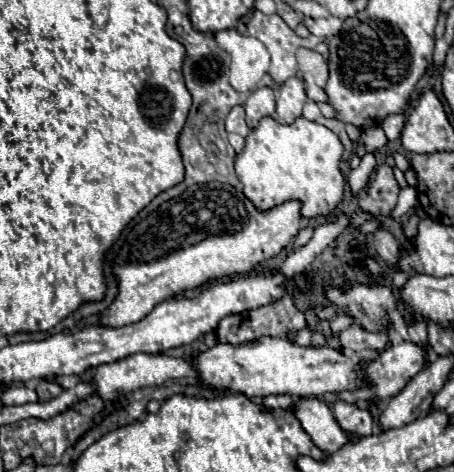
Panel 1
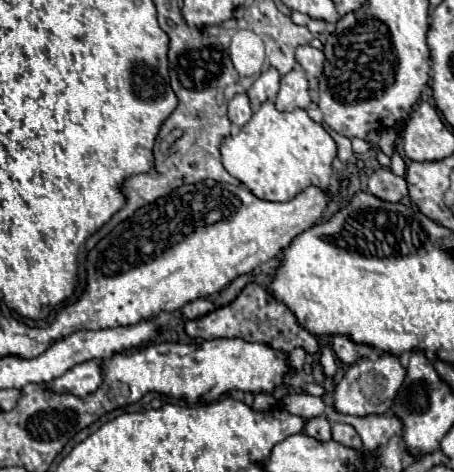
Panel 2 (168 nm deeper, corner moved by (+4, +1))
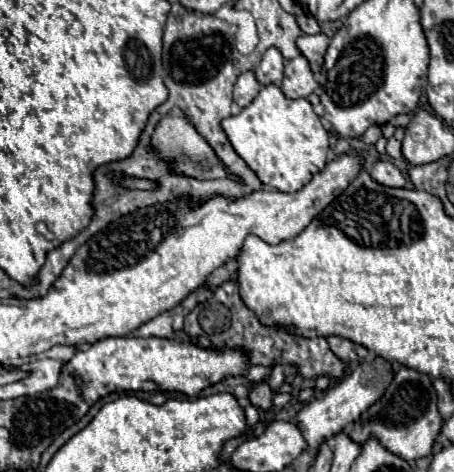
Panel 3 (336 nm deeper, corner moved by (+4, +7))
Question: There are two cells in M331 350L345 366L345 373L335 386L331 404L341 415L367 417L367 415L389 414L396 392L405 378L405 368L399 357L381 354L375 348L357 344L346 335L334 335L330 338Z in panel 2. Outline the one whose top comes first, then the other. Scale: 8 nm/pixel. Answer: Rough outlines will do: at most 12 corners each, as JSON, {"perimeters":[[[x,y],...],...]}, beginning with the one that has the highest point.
{"perimeters":[[[346,335],[330,338],[331,350],[346,367],[375,359],[375,348],[354,343]],[[388,353],[347,366],[331,404],[341,415],[389,414],[405,378]]]}

